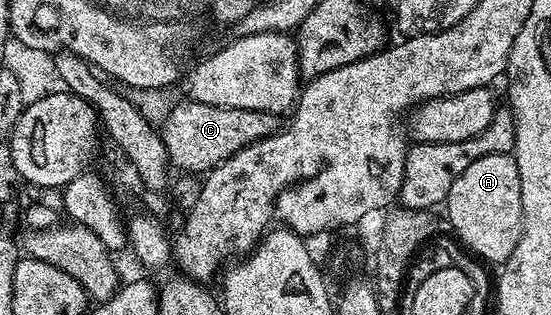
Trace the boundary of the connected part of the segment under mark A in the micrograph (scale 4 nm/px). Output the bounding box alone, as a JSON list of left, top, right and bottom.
[444,153,522,264]

